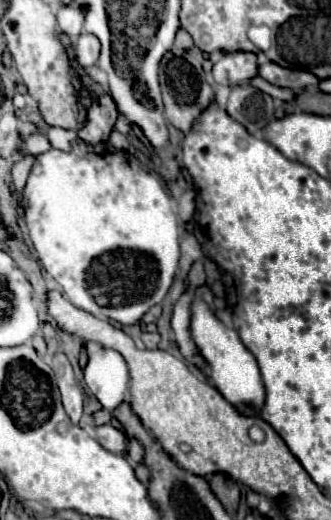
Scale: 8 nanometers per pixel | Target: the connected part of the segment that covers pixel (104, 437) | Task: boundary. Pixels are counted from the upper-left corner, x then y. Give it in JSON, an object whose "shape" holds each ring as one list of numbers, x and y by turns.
{"shape":[[103,424,97,428,97,442,109,450,109,452,115,452,115,454,123,454,125,448,127,448,127,438,125,438,125,432,111,426,111,424]]}

